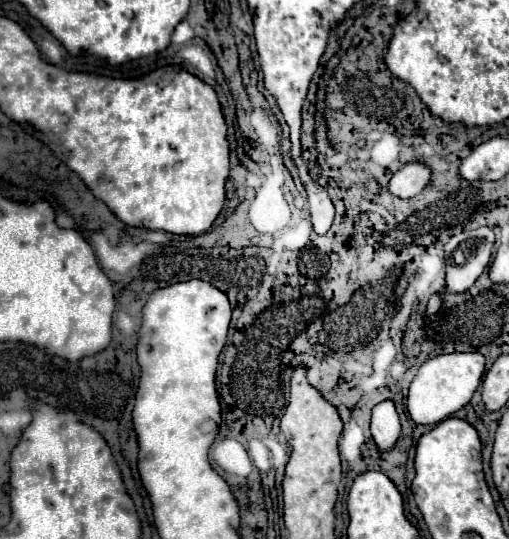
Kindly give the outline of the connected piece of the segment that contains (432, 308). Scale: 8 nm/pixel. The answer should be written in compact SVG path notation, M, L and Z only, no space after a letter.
M432 293L432 297L428 299L426 303L426 311L424 311L424 317L432 317L440 311L442 307L442 293Z

